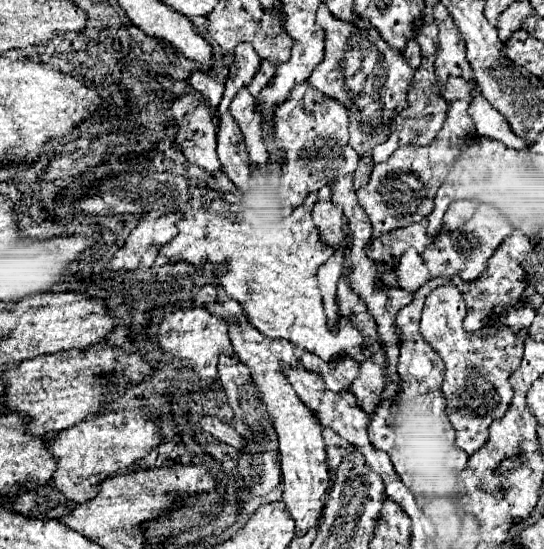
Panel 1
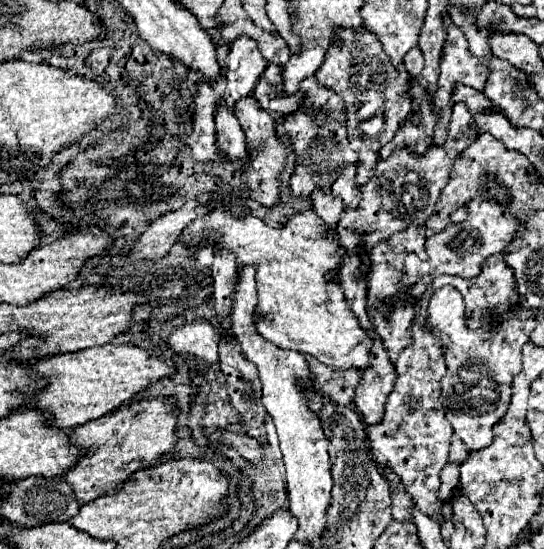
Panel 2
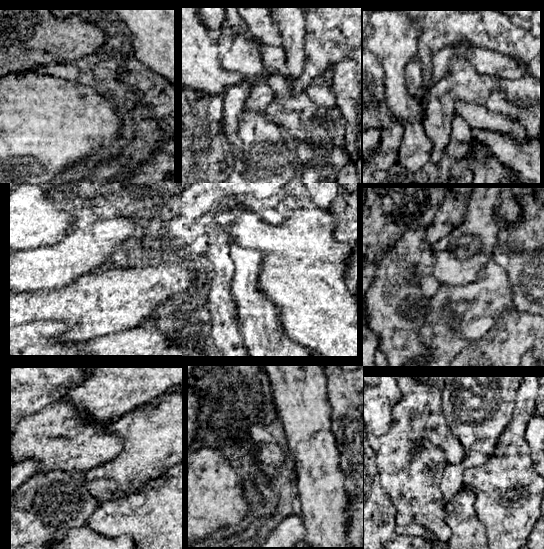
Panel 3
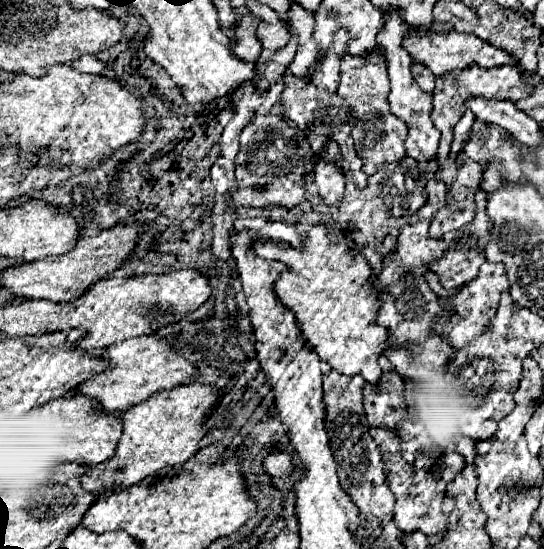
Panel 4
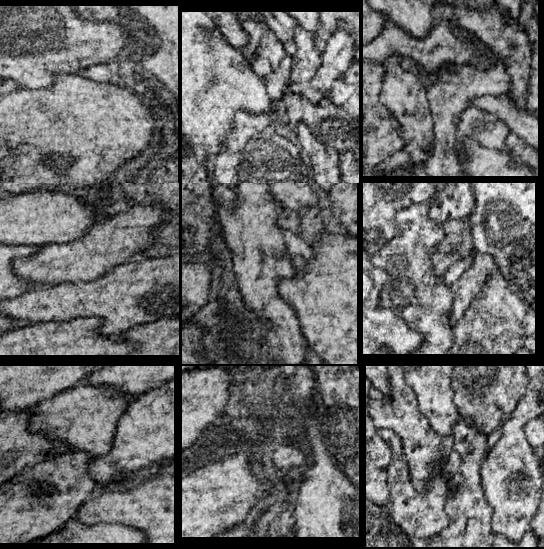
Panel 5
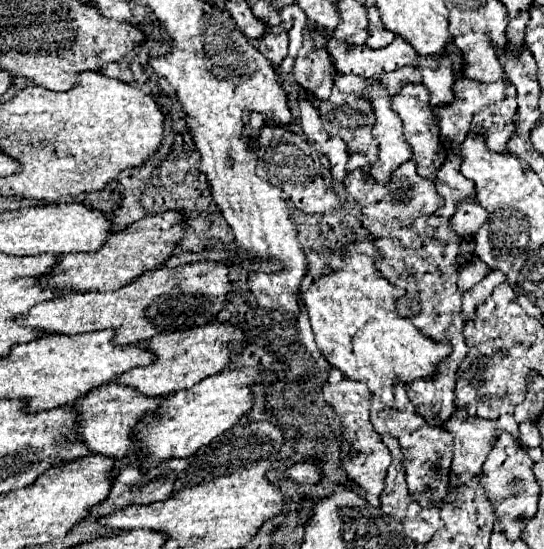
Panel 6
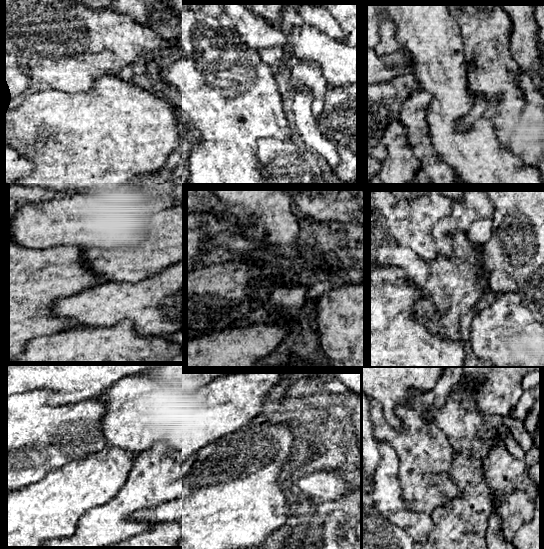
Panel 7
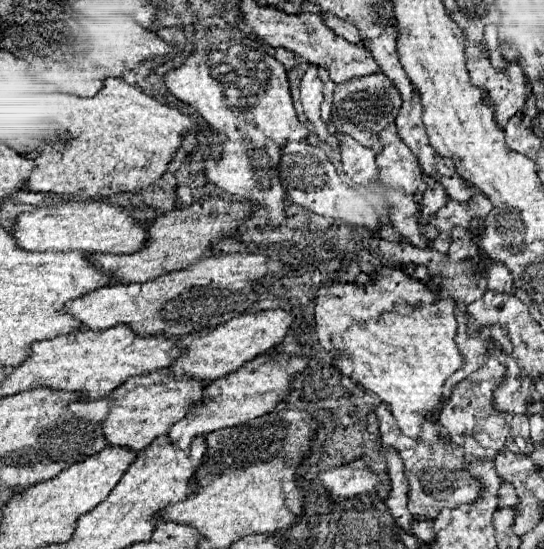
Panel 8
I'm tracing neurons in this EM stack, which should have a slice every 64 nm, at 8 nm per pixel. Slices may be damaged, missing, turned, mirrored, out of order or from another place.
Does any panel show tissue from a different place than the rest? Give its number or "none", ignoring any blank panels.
none

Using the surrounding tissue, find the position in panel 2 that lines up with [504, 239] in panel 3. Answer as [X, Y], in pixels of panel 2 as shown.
[504, 235]

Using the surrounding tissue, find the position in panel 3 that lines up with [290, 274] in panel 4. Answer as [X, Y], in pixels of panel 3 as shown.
[284, 263]

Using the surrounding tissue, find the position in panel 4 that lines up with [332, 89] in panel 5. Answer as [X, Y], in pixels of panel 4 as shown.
[337, 78]

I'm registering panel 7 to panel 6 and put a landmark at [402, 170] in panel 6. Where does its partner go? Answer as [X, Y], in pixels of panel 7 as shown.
[407, 176]

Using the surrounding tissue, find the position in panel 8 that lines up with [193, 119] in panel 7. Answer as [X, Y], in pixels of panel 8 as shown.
[201, 115]

